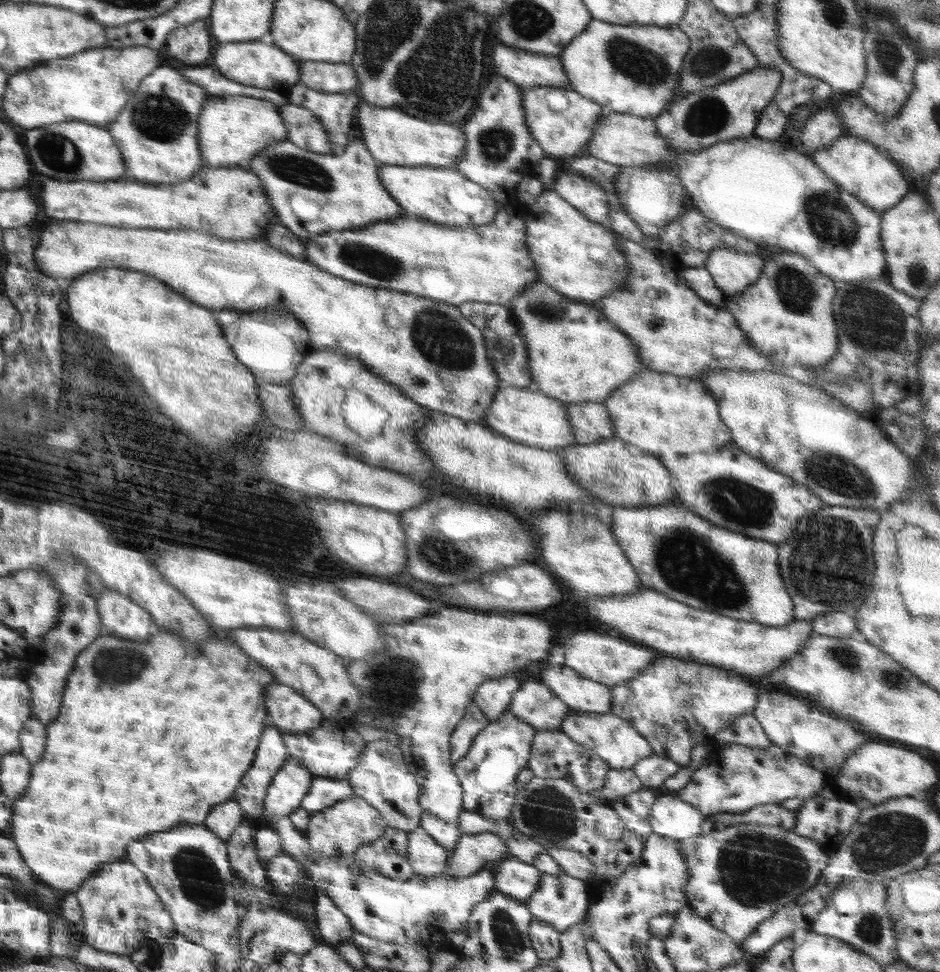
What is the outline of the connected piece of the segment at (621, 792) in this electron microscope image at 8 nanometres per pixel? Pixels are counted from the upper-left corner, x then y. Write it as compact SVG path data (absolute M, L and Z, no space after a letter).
M610 769L606 774L604 785L590 792L589 796L596 805L613 808L613 804L621 797L633 794L643 787L632 769Z

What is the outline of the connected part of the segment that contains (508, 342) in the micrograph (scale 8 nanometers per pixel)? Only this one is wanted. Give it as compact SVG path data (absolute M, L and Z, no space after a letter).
M480 302L463 303L457 306L459 312L482 331L488 359L498 372L502 387L531 388L532 377L527 368L527 344L520 337L518 325L508 313L508 308L500 304L483 304Z

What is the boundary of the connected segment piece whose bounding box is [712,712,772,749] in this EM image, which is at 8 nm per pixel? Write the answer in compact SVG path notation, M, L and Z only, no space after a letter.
M748 712L732 720L728 726L716 733L712 742L719 744L737 744L745 747L766 749L772 745L768 735L753 713Z

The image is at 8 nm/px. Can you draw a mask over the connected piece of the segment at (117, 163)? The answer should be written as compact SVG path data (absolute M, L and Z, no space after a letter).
M82 121L50 124L38 130L26 130L24 144L28 144L28 152L32 152L32 164L36 164L36 170L52 180L104 182L121 180L126 172L122 151L103 126Z

